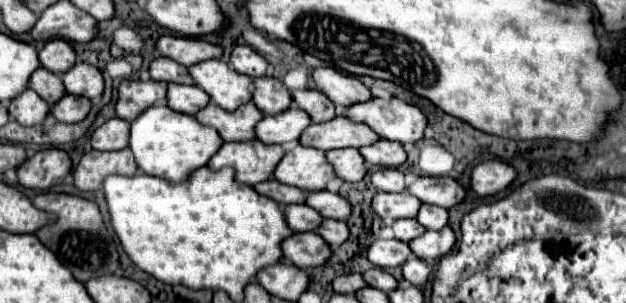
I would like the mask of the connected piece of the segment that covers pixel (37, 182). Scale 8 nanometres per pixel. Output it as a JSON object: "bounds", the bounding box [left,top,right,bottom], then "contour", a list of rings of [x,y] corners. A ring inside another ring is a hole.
{"bounds":[18,149,72,191],"contour":[[[44,149],[38,151],[34,157],[28,159],[28,163],[22,163],[18,167],[18,181],[26,189],[36,191],[48,191],[50,187],[64,181],[64,177],[70,173],[72,161],[66,151],[62,149]]]}

